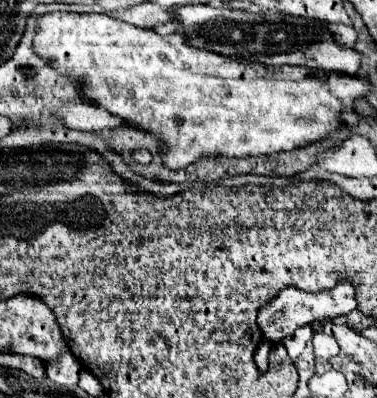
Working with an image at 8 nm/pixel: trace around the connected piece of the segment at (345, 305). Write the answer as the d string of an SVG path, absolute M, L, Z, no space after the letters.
M343 280L335 288L321 290L321 292L305 292L301 288L287 286L275 298L267 300L259 308L257 326L261 328L263 336L269 342L279 342L281 338L291 336L299 326L305 326L305 324L311 324L311 322L319 322L319 320L327 320L327 318L333 320L337 316L347 316L355 308L357 308L357 294L355 294L355 286L349 280Z

